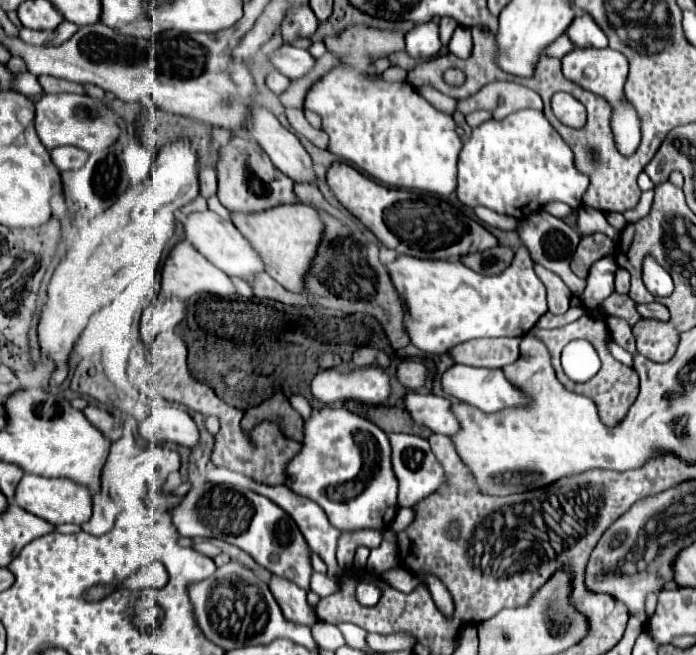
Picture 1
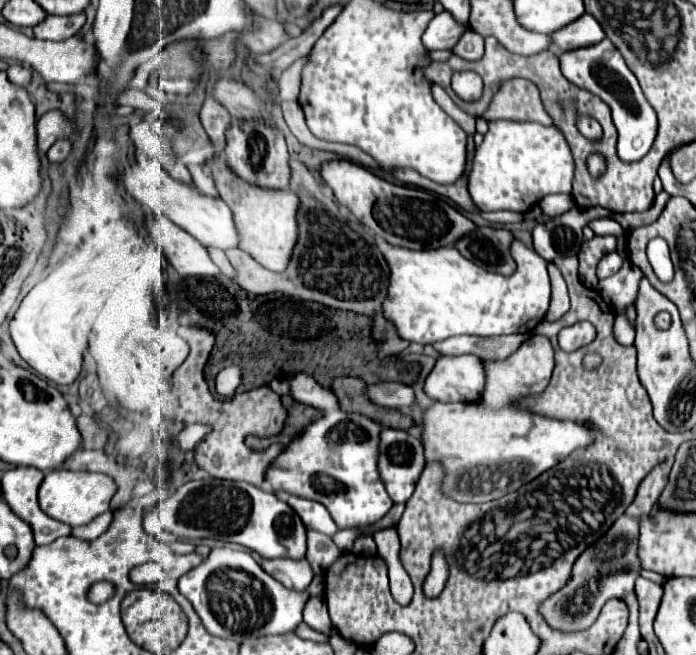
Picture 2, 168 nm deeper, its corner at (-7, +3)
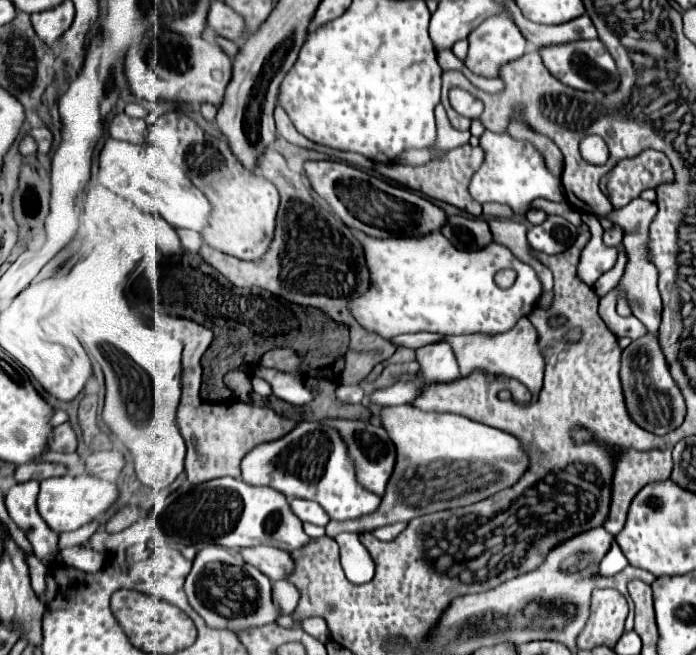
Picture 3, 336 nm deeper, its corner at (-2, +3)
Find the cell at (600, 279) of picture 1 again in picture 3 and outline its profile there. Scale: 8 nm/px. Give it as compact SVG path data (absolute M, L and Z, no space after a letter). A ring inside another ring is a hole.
M584 213L582 221L590 227L592 237L590 237L588 245L582 251L580 265L578 265L578 275L580 275L580 279L586 285L592 287L602 273L606 273L606 271L610 271L614 267L616 257L618 257L618 249L616 247L606 247L602 243L604 229L602 229L602 225L600 225L600 221L598 221L596 215Z

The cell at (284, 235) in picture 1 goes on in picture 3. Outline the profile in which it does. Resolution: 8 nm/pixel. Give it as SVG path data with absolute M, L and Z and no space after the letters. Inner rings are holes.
M174 111L170 113L170 117L176 117L176 123L180 123L180 151L184 151L184 173L204 195L208 195L208 201L212 203L208 227L202 231L204 241L210 247L238 259L260 259L260 255L268 251L276 229L276 213L280 205L278 189L262 175L246 171L236 161L224 139L216 139L204 133L190 117L182 113Z

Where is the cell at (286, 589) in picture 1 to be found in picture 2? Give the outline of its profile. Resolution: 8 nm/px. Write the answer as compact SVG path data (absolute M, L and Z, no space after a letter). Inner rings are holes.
M263 559L261 567L279 583L283 583L287 589L305 591L305 587L313 579L313 569L307 559Z

